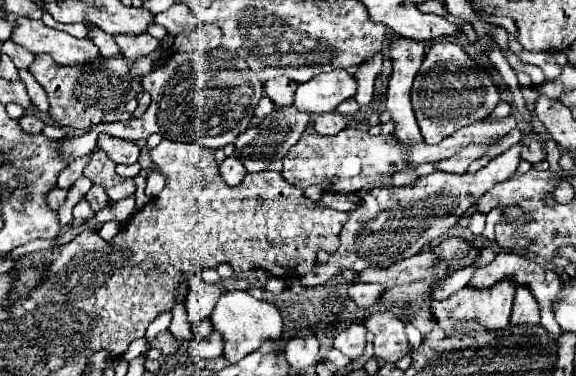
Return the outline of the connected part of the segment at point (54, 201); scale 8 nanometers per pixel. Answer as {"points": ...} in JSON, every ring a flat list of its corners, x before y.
{"points":[[54,187,54,189,52,189,52,193,48,193,46,201,48,201,48,205,50,205,52,209,58,209,58,207,64,203,66,195,68,195,68,189,60,189,60,187]]}

